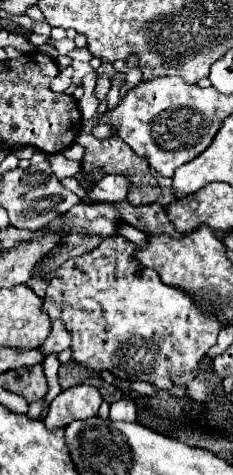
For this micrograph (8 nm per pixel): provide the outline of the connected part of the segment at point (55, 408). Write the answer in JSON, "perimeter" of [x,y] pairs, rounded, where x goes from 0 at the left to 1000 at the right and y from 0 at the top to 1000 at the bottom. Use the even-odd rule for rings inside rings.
{"perimeter":[[[348,808],[313,813],[296,821],[270,821],[210,855],[210,872],[193,880],[193,897],[210,905],[227,901],[279,901],[313,884],[373,884],[399,880],[433,855],[442,838],[416,817]]]}

